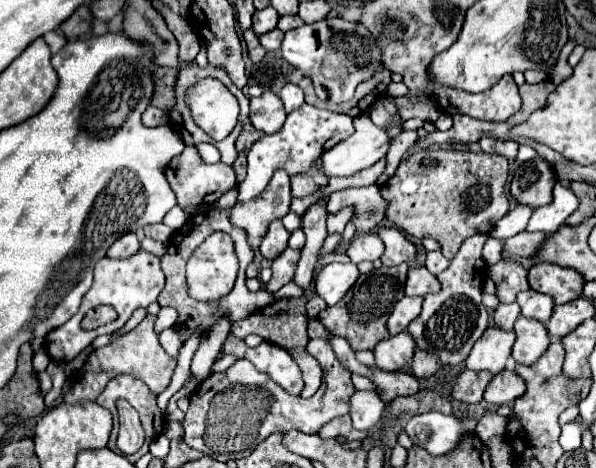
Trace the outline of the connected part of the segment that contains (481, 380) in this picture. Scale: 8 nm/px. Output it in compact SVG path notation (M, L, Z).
M465 368L451 386L451 398L463 404L479 404L483 400L485 386L491 382L491 378L491 372L475 372Z

